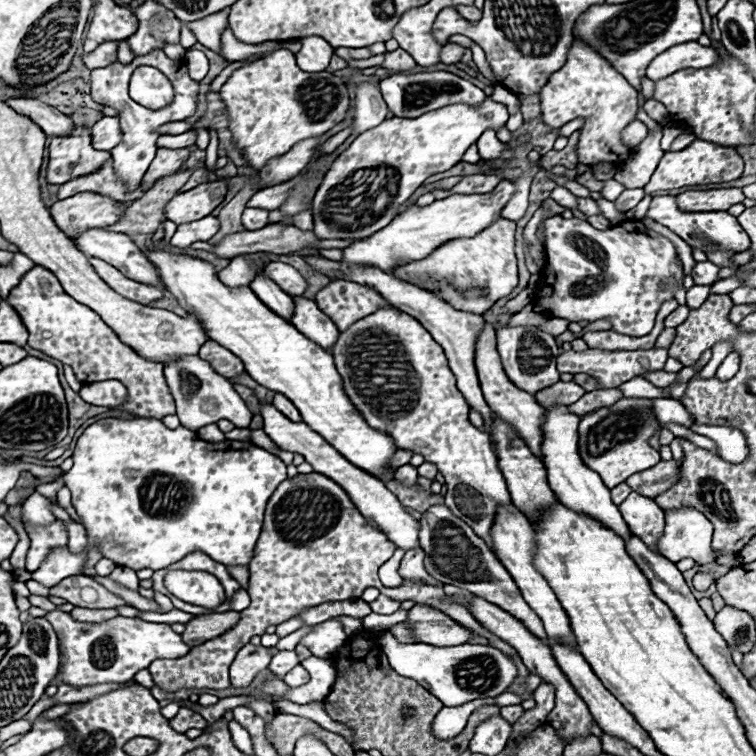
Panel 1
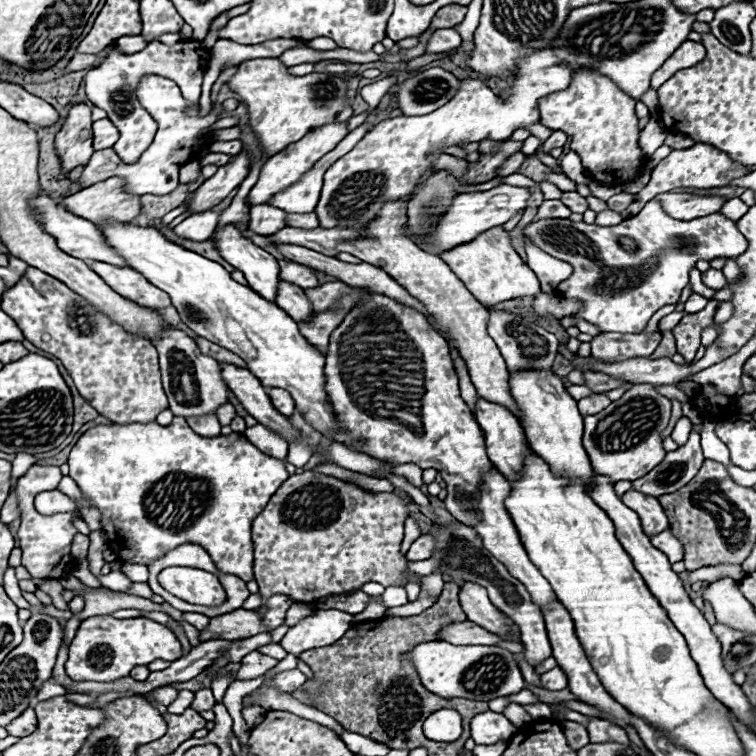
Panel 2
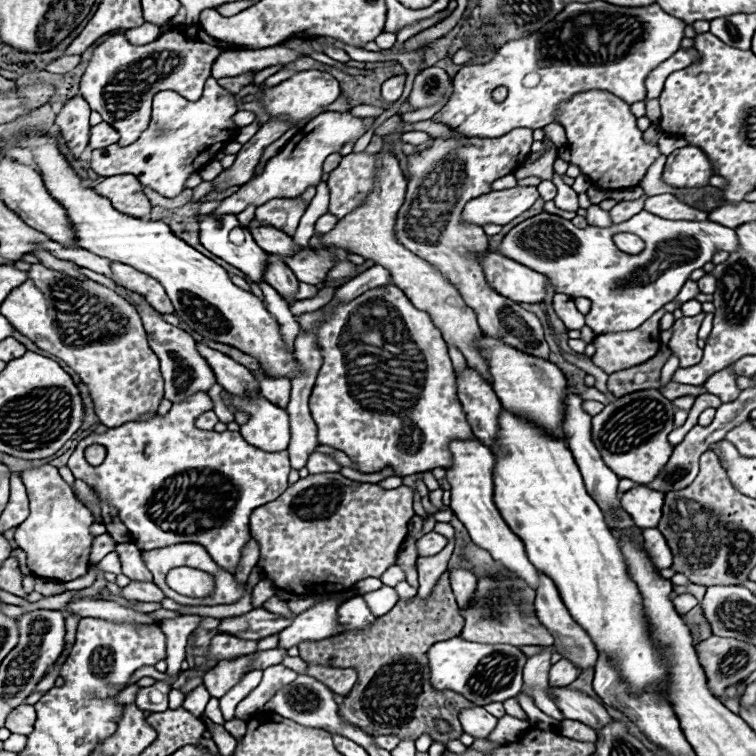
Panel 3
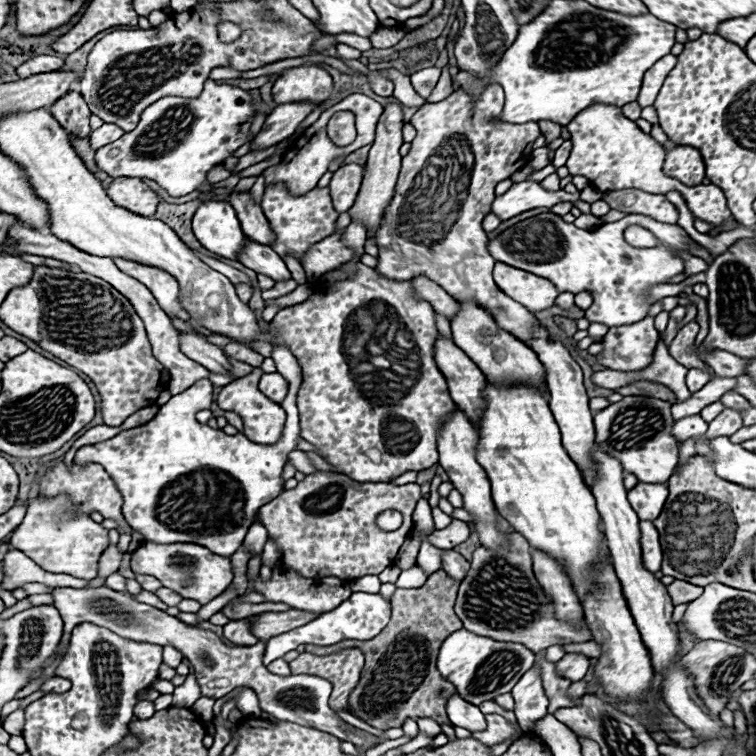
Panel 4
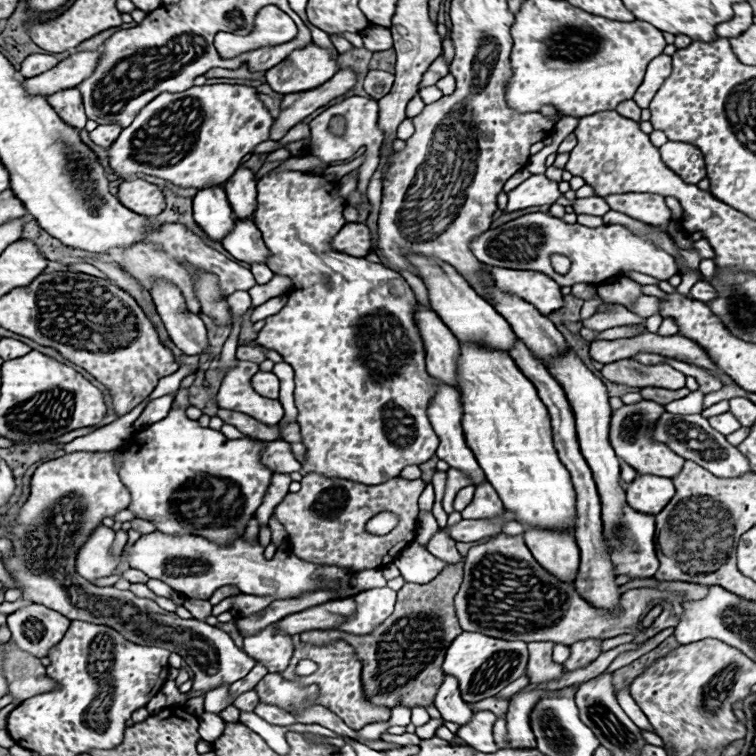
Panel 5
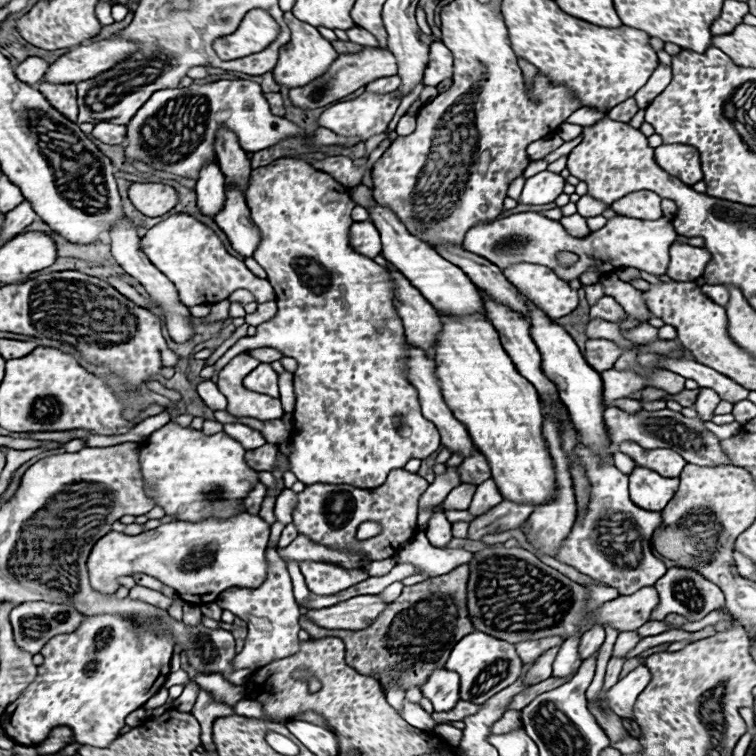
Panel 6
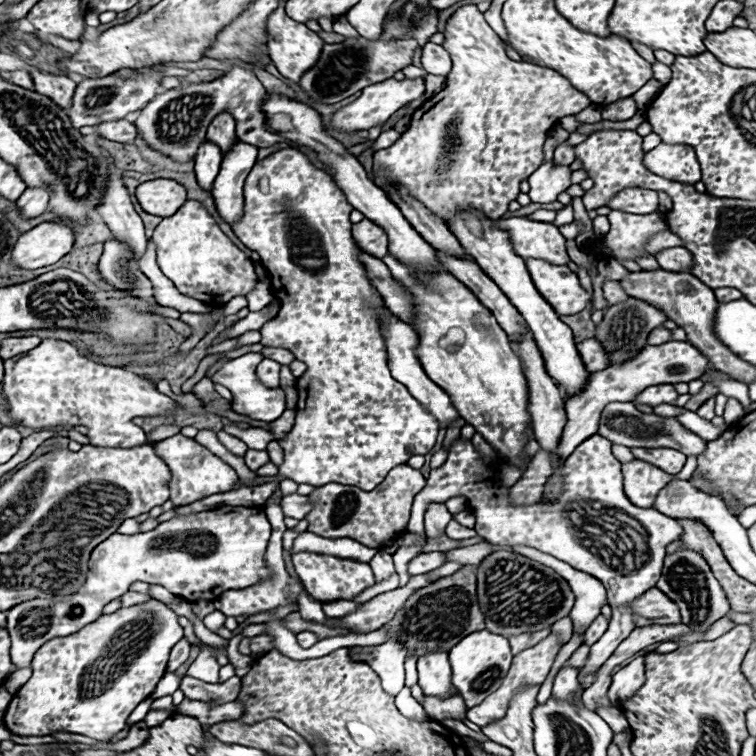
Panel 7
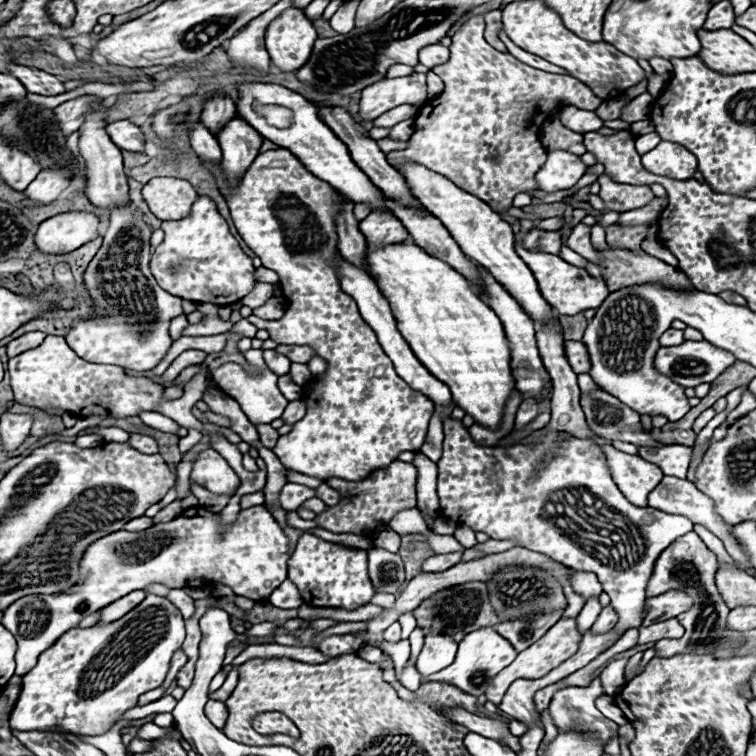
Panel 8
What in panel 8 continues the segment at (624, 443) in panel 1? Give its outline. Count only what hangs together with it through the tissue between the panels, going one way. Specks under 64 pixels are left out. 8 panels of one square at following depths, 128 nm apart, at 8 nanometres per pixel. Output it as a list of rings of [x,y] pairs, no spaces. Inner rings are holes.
[[[664,444],[664,446],[640,446],[638,456],[644,460],[650,460],[652,464],[658,464],[666,476],[678,476],[686,478],[688,464],[690,464],[690,446],[682,444]]]

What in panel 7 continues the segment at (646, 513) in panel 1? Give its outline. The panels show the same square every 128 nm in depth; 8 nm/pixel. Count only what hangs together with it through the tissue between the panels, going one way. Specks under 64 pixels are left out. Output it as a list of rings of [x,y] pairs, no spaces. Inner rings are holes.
[[[688,458],[686,466],[678,474],[666,474],[652,464],[642,460],[632,460],[622,466],[624,472],[624,490],[632,504],[640,508],[652,508],[660,490],[672,480],[688,480],[696,470],[696,458]]]

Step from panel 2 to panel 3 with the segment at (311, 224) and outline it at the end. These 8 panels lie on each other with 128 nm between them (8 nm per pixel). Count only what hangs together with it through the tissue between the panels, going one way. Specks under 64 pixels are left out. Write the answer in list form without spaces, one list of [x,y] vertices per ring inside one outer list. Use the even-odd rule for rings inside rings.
[[[330,214],[320,216],[318,222],[316,222],[316,234],[326,234],[326,232],[330,232],[330,230],[336,226],[336,222],[338,222],[338,218],[334,218],[334,216],[330,216]]]

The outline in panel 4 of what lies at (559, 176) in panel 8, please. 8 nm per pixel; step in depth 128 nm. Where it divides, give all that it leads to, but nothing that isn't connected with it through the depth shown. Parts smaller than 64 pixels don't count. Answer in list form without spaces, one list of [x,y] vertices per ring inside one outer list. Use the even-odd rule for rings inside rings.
[[[524,180],[524,182],[512,184],[512,188],[506,194],[496,196],[492,200],[490,212],[496,214],[500,220],[508,220],[508,218],[518,216],[518,214],[522,214],[526,210],[532,210],[532,208],[540,208],[540,206],[552,208],[558,202],[580,200],[580,193],[570,194],[564,192],[564,190],[546,192],[542,186],[538,190],[538,186],[540,184],[532,182],[532,180]]]

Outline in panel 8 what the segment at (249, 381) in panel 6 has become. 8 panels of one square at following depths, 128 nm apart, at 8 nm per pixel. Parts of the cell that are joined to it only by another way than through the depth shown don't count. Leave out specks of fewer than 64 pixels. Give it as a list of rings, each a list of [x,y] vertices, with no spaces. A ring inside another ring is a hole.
[[[264,350],[264,360],[266,360],[266,366],[276,376],[284,376],[290,370],[290,360],[286,360],[286,356],[282,356],[282,354],[276,354],[274,350]]]

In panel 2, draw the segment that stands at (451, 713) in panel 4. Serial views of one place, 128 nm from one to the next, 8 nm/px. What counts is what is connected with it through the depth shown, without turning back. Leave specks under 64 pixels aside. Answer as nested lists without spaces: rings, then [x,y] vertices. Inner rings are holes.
[[[482,712],[472,718],[472,740],[482,746],[496,744],[500,740],[510,740],[516,734],[516,726],[498,712]]]

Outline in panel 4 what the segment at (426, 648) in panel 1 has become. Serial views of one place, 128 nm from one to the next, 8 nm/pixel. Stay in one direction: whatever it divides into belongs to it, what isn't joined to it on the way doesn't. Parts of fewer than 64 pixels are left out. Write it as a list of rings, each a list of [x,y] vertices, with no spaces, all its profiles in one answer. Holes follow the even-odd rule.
[[[464,628],[450,634],[438,654],[438,672],[444,680],[456,686],[456,692],[470,704],[482,704],[486,700],[494,700],[504,694],[504,690],[512,690],[512,686],[520,680],[520,676],[534,664],[534,652],[516,642],[494,642],[490,638],[474,636]]]

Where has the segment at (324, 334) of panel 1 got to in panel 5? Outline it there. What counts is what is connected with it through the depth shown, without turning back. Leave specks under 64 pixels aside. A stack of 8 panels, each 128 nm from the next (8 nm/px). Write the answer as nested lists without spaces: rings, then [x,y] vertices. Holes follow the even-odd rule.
[[[236,220],[234,232],[226,236],[222,244],[236,260],[242,260],[248,264],[266,264],[270,258],[270,252],[262,240],[262,234],[258,232],[254,222]]]

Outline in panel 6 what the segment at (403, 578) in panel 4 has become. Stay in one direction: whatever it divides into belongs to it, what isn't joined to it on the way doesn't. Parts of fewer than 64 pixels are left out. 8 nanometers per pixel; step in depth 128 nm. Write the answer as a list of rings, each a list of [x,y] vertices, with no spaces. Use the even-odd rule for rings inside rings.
[[[418,530],[414,534],[414,540],[408,540],[398,550],[398,556],[394,556],[396,564],[412,564],[420,570],[420,574],[428,578],[442,576],[446,572],[452,572],[454,568],[468,564],[472,560],[472,552],[466,550],[452,550],[452,548],[434,548],[430,546],[426,534]]]

